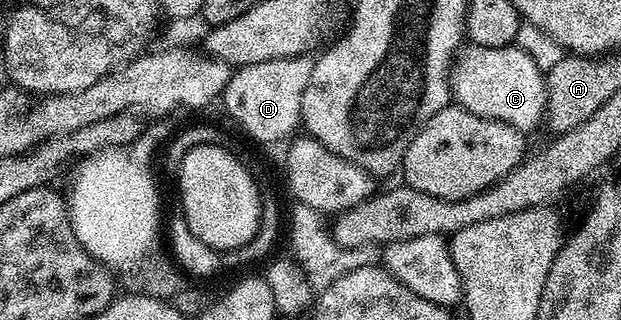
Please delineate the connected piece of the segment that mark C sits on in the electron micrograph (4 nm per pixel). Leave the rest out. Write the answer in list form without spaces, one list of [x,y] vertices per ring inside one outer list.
[[[515,43],[505,48],[465,47],[452,61],[450,96],[470,114],[497,120],[525,134],[531,134],[539,124],[541,127],[548,111],[545,73]]]

